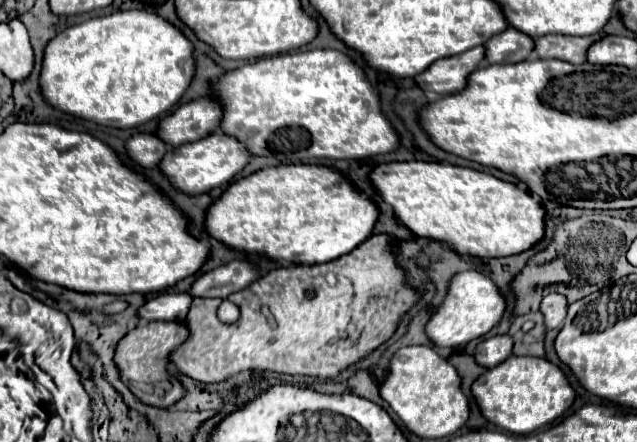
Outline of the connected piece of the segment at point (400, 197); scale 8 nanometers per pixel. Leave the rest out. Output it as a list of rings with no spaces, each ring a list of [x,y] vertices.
[[[437,161],[383,163],[371,171],[371,181],[379,195],[393,207],[397,219],[415,235],[431,237],[447,243],[451,249],[475,257],[507,257],[531,249],[545,237],[545,207],[529,189],[509,181],[501,181],[489,173],[457,167]]]

